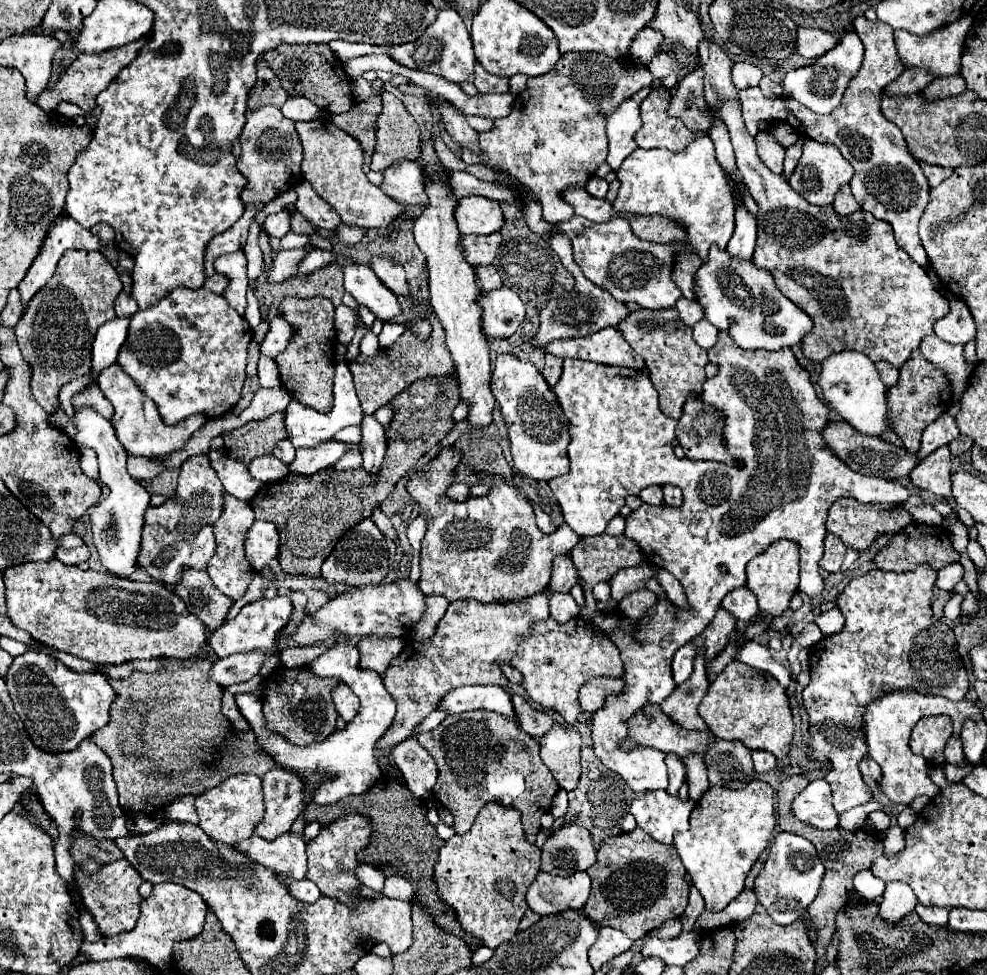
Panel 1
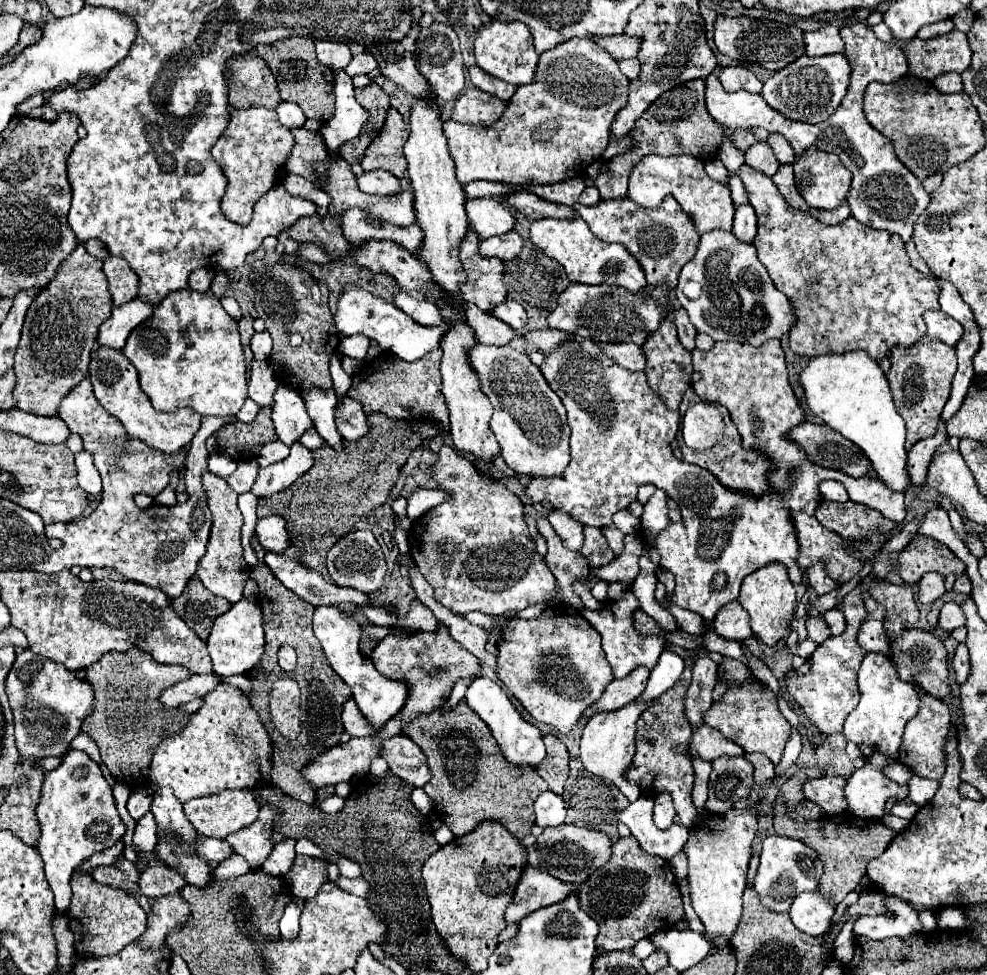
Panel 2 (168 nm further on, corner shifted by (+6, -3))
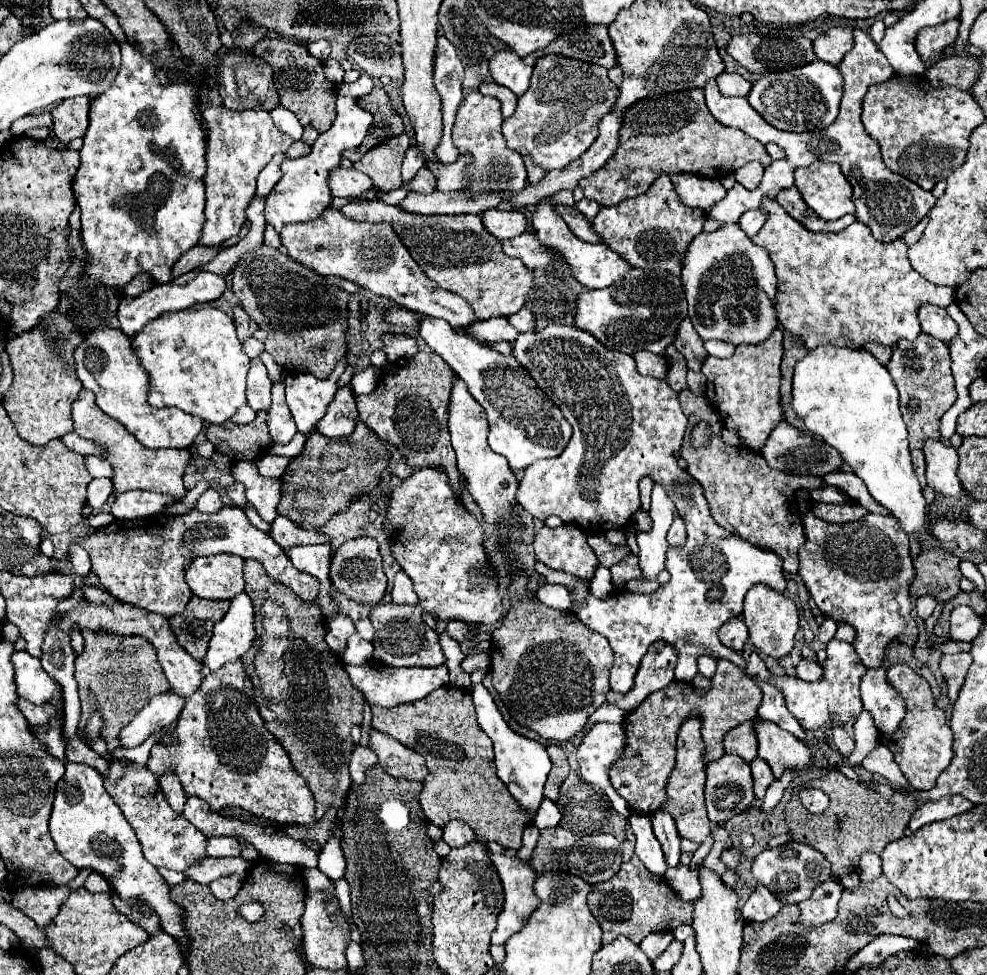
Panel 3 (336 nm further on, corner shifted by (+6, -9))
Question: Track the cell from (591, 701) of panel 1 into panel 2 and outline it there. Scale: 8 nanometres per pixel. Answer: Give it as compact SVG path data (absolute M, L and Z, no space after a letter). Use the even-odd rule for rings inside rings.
M636 668L626 678L612 680L608 684L608 688L604 690L602 698L598 702L594 702L594 710L610 712L610 710L618 710L618 708L626 706L628 702L632 702L634 698L638 698L644 692L648 674L650 674L648 668Z

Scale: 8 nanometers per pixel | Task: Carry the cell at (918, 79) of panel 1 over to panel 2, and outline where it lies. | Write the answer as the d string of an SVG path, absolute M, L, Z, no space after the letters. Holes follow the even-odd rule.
M952 30L936 38L912 38L902 44L896 42L908 58L908 72L922 80L934 80L946 72L964 72L970 66L968 38L960 30Z

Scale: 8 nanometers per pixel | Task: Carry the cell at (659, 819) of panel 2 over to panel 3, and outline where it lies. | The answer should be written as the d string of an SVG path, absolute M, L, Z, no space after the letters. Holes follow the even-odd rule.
M658 810L656 814L652 814L652 828L654 828L658 842L662 844L666 864L678 866L680 864L680 836L676 832L672 816L668 812Z

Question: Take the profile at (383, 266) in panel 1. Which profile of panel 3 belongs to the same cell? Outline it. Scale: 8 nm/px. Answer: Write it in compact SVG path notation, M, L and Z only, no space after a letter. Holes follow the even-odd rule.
M424 316L418 332L426 344L466 382L468 392L484 408L490 424L488 444L496 454L508 460L512 470L524 470L542 458L556 458L566 448L572 436L572 426L514 356L502 356L484 344L478 344L464 332L454 332L446 320Z

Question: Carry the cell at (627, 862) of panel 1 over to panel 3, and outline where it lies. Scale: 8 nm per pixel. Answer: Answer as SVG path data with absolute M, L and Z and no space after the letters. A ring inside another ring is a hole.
M632 856L630 862L624 862L618 874L608 882L592 886L588 906L604 930L602 944L610 944L618 936L628 936L632 942L640 944L650 932L664 932L674 930L680 924L692 924L694 912L690 902L682 902L668 882L662 876L650 874L636 856Z

